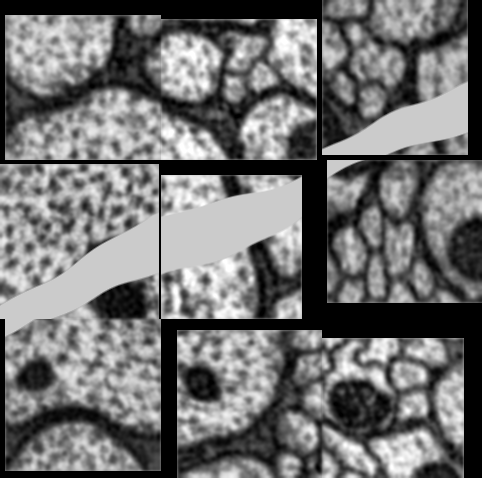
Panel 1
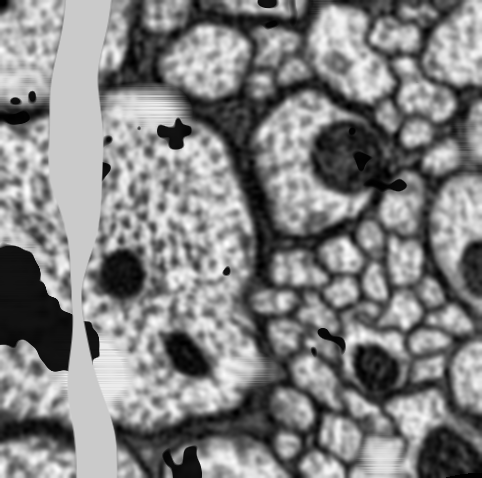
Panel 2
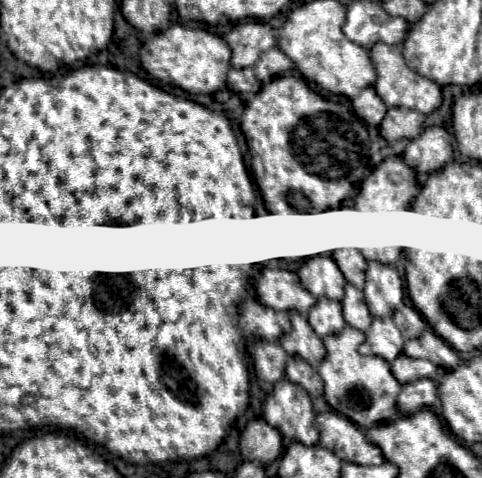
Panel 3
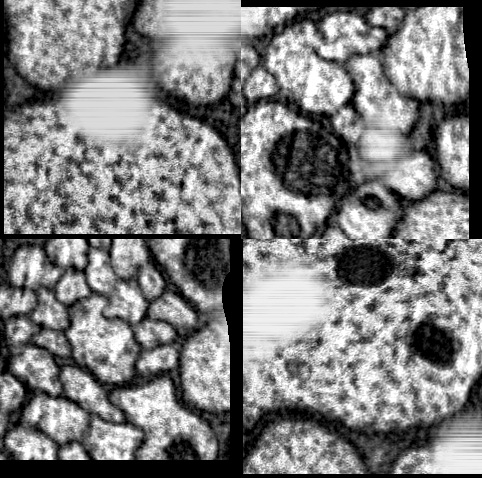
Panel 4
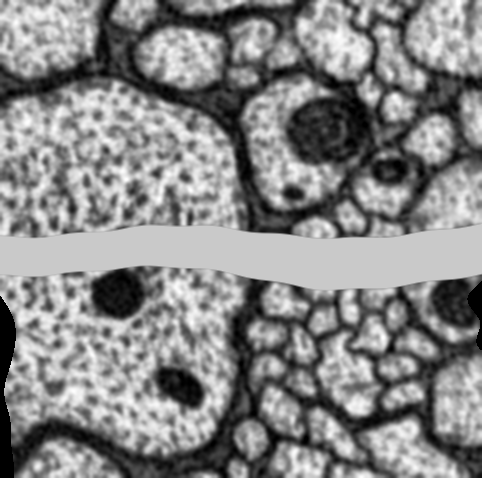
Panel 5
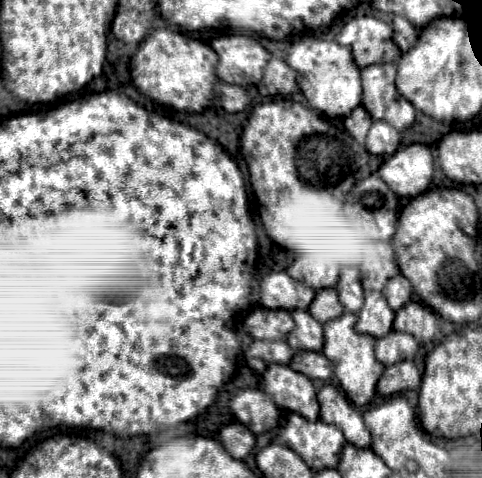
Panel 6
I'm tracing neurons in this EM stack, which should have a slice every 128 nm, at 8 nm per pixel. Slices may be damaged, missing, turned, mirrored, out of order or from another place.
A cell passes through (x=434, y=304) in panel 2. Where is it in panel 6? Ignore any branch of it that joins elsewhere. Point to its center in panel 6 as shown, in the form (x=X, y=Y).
(x=398, y=291)

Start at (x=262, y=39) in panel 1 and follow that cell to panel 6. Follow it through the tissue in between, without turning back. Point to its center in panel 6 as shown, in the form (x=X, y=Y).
(x=242, y=56)

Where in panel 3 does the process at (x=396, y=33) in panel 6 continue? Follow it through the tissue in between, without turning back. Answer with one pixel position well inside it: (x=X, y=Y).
(x=408, y=6)

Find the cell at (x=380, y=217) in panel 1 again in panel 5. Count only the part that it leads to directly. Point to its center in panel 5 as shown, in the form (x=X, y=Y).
(x=353, y=222)

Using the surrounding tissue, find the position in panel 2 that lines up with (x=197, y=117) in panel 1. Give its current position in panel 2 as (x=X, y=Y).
(x=211, y=115)

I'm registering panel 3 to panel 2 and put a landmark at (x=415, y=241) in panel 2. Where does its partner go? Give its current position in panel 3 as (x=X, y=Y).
(x=397, y=267)

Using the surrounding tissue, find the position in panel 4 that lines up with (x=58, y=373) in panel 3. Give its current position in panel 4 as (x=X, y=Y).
(x=297, y=351)

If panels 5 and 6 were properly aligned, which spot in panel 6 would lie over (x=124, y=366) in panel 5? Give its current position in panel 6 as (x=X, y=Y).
(x=119, y=350)

